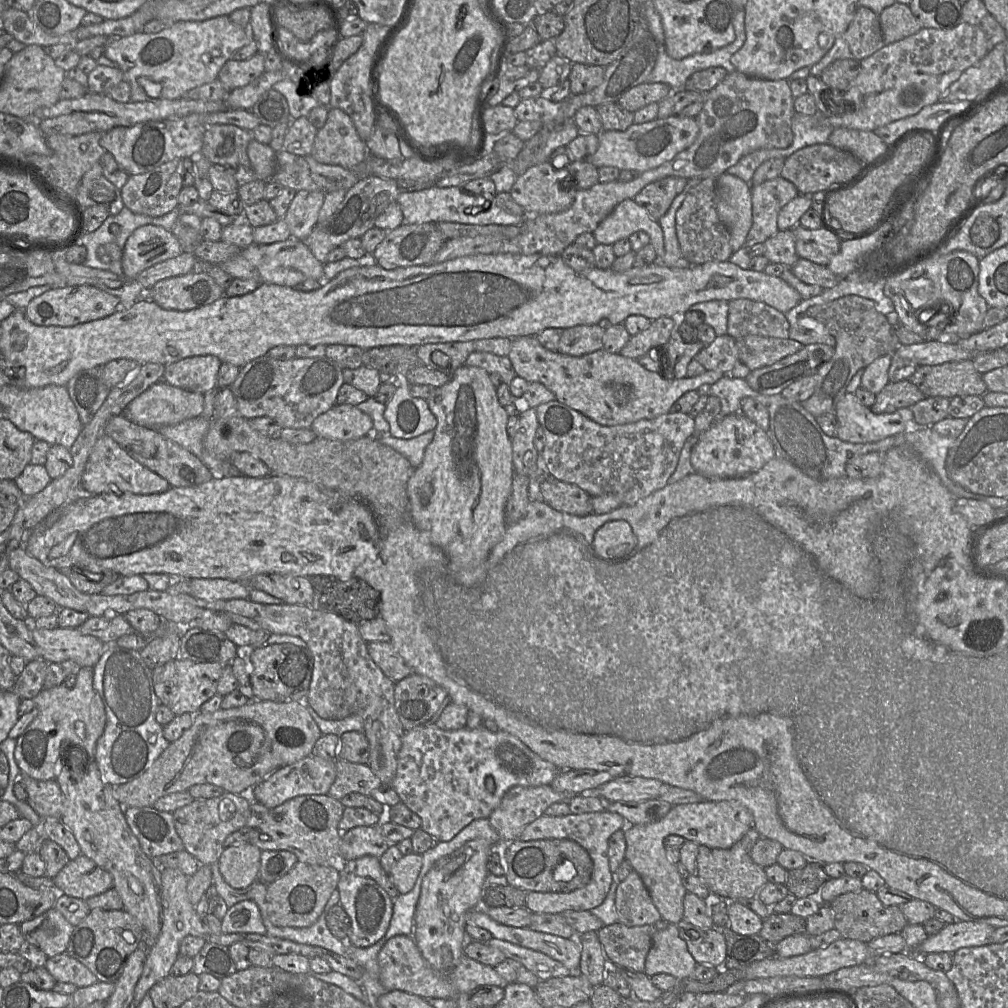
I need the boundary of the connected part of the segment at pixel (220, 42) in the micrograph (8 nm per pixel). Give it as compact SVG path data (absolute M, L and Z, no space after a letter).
M222 15L203 21L179 21L169 24L158 33L147 34L142 31L114 39L104 47L103 55L117 63L124 80L130 85L130 102L145 102L155 99L175 100L191 89L210 83L218 78L223 65L231 56L251 39L249 26L243 28Z

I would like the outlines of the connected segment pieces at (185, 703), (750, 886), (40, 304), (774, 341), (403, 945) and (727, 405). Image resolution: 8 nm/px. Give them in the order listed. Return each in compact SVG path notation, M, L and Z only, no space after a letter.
M180 658L171 660L153 670L155 694L160 703L167 706L175 716L184 713L195 715L203 703L217 694L223 669L220 663L194 663Z
M752 827L730 848L699 845L696 875L708 887L713 899L737 901L757 897L759 890L768 882L765 869L754 863L750 857L753 845L760 838L761 835Z
M90 285L53 288L33 299L23 310L26 318L37 326L73 327L106 318L116 312L120 299Z
M748 335L735 341L739 360L751 371L773 365L804 347L800 342L790 338L781 339L758 335Z
M398 935L390 938L379 952L378 964L380 982L387 992L400 990L422 998L454 999L461 993L471 994L480 986L505 986L495 967L482 964L465 954L462 955L458 964L448 972L435 970L422 956L411 936Z
M724 376L716 383L711 385L710 395L716 396L721 402L721 412L720 418L727 416L729 414L743 415L743 410L741 407L741 400L744 397L751 397L758 401L758 392L753 390L747 383L745 379L734 378L729 376Z

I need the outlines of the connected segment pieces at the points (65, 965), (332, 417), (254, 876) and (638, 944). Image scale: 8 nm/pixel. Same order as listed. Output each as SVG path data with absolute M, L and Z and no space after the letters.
M66 952L48 958L45 967L57 982L72 983L78 988L99 981L85 965Z
M336 404L311 426L317 438L348 441L373 434L372 418L357 406Z
M246 842L224 848L217 863L226 883L241 889L258 880L260 857L261 850Z
M660 920L655 924L629 927L618 921L603 926L597 933L608 966L644 972L653 936L668 924L670 923Z

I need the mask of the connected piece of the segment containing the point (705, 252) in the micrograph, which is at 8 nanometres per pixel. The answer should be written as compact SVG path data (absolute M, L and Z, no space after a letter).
M716 178L702 179L688 192L676 212L675 228L682 257L691 265L729 261L733 250L729 231L716 211Z

